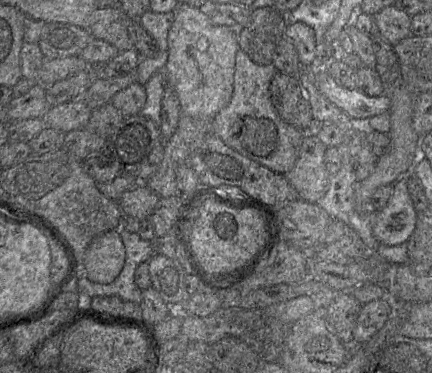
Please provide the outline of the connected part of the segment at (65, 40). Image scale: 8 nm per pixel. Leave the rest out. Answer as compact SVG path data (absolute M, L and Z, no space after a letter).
M48 22L44 25L38 42L45 59L79 56L93 39L83 27L69 23Z

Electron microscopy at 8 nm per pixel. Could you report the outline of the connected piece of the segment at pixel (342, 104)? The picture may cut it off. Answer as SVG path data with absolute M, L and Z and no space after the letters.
M328 73L315 75L314 78L319 92L355 122L367 122L371 117L390 110L389 94L367 96L357 89L341 86Z

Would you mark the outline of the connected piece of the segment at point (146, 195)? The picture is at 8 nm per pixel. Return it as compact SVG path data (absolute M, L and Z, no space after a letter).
M137 185L126 191L118 204L124 216L132 216L142 221L150 218L159 199L147 185Z

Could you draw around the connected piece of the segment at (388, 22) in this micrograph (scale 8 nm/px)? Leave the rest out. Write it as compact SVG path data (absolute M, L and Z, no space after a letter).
M394 5L383 8L373 17L373 25L392 46L411 33L411 17Z

